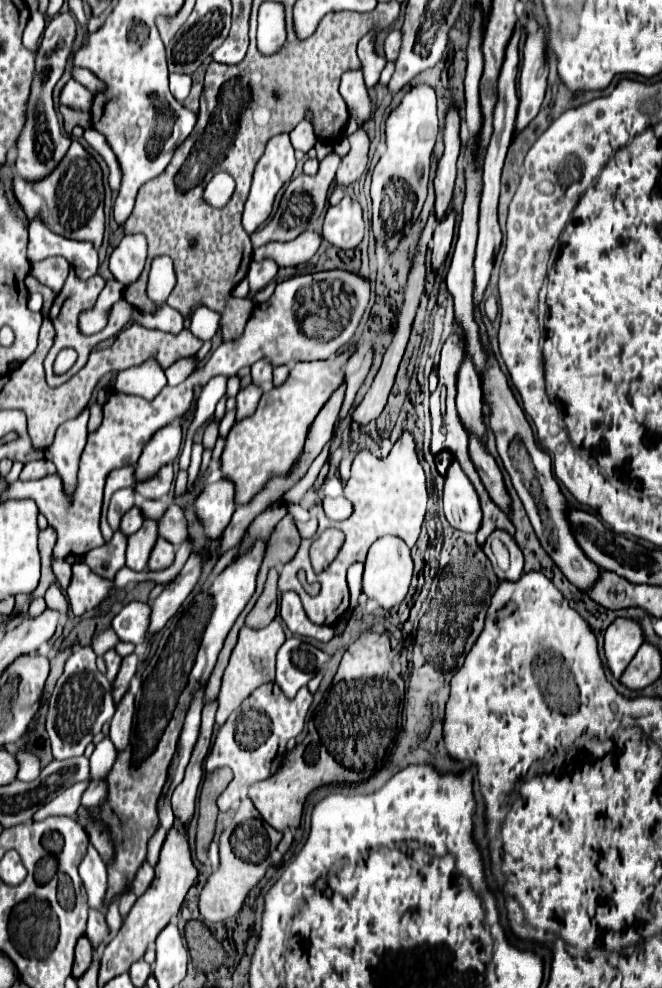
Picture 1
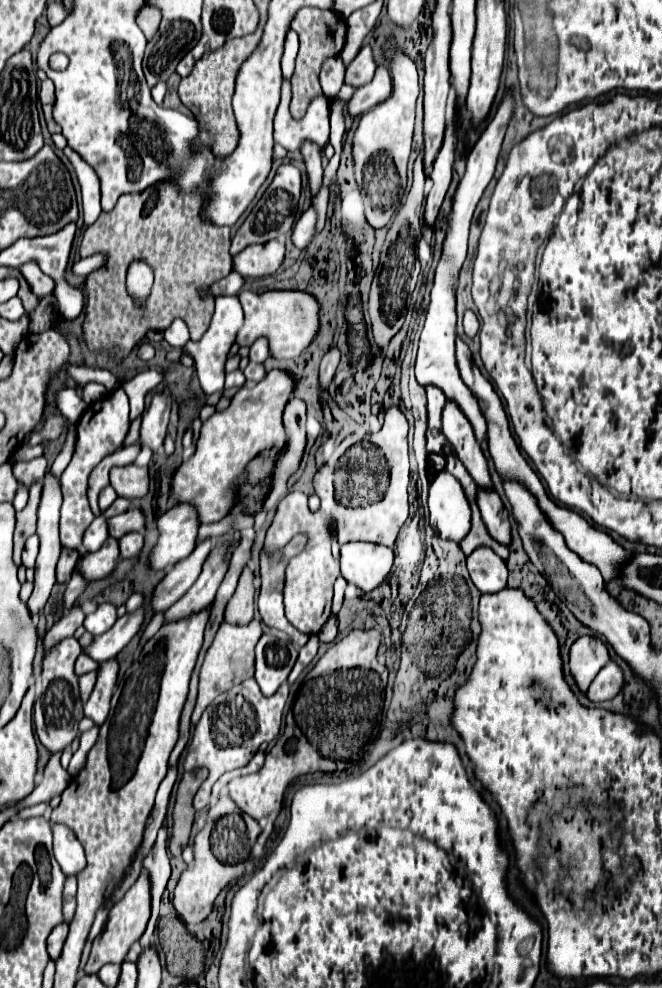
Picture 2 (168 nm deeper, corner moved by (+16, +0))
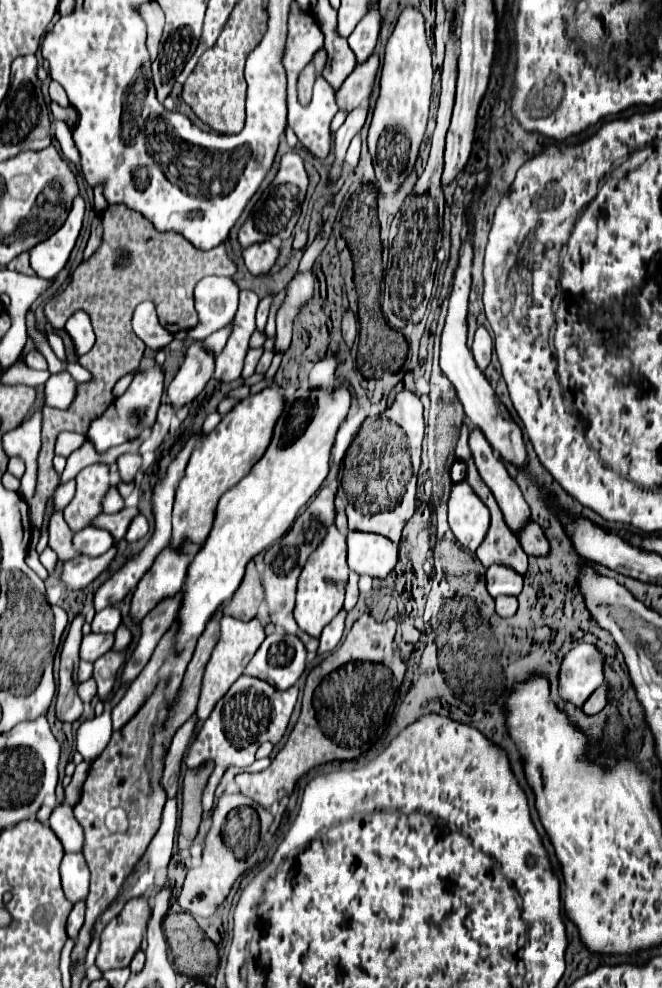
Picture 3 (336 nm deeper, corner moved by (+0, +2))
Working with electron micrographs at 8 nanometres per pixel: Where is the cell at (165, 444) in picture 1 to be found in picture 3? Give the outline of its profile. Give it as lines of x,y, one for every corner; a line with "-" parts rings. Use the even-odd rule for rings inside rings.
190,342
186,358
168,386
168,402
174,408
190,404
214,374
214,354
204,348
204,342

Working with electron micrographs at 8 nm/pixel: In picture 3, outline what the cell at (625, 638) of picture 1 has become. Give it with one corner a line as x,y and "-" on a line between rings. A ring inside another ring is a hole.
578,644
560,664
558,690
572,706
582,706
586,698
604,682
602,652
592,644

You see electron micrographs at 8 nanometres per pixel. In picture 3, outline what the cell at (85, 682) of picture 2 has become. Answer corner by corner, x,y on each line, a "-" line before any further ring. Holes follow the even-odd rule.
88,680
88,682
82,682
78,686
78,696
82,702
90,702
94,696
96,696
96,682

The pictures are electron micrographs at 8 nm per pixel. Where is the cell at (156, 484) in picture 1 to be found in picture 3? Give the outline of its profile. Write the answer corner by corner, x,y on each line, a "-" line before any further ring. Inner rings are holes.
122,454
118,460
116,460
116,464
118,464
118,470
120,470
120,476
122,476
122,480
132,480
138,472
140,472
140,468
142,468
142,458
138,456
138,454

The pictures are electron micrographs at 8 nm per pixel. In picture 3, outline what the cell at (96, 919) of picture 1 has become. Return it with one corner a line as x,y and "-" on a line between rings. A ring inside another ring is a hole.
66,852
60,864
60,874
62,874
62,888
66,898
74,904
76,900
84,900
88,896
88,882
90,882
90,872
86,866
86,860
82,854
70,854

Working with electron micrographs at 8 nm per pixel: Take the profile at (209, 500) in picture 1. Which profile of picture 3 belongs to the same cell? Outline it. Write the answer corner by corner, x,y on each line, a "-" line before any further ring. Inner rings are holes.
170,546
156,558
150,574
138,582
138,588
132,594
130,602
130,618
132,622
142,622
144,616
156,608
162,600
176,596
182,590
184,574
188,570
190,556
180,554
180,550
172,550

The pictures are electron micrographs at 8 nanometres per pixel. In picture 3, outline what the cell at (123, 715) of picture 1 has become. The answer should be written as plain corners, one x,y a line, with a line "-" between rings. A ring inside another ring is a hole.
106,652
104,656
100,656
94,662
92,678
96,680
100,700
106,700
106,696
112,692
122,664
124,664
124,654
122,652

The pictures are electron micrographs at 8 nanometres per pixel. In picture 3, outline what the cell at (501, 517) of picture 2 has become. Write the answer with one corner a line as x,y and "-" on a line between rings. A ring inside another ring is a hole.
528,522
528,526
518,534
518,540
528,556
548,556
550,554
550,542
536,522

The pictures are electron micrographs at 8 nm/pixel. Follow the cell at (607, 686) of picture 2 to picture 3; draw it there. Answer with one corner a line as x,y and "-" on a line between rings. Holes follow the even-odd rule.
604,684
604,686
600,686
598,690
594,690
594,692
592,692
592,696
588,698
588,702
584,702
582,712
584,712
586,716
598,714
598,712
606,706
606,692
608,692
608,686
606,686
606,684

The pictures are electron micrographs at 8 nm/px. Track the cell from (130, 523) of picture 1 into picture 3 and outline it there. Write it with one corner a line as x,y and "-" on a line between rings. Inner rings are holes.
86,526
86,528
78,530
78,532
74,532
72,544
80,554
94,558
94,556
100,556
100,554
108,552
112,548
112,544
114,544
114,538
108,532
100,530
100,528

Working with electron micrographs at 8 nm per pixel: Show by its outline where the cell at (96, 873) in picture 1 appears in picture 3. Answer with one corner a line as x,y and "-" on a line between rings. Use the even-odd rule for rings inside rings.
66,804
54,806
48,822
50,822
52,832
58,836
58,840
62,842
66,852
80,852
82,850
84,834
80,830
80,824
76,822
70,806
66,806

